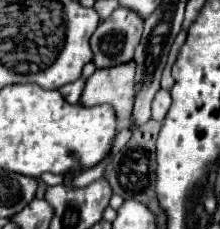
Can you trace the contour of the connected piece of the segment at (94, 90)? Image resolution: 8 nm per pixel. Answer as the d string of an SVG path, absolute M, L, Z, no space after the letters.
M125 62L113 68L99 68L87 80L81 104L111 104L117 112L117 124L123 128L135 104L135 62Z

